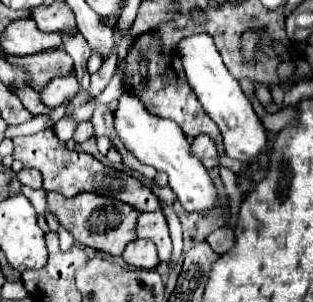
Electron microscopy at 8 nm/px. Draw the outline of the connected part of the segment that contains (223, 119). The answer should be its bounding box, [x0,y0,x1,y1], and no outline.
[177,34,267,162]

